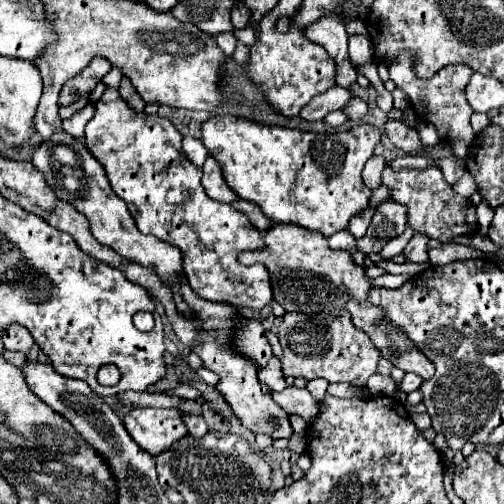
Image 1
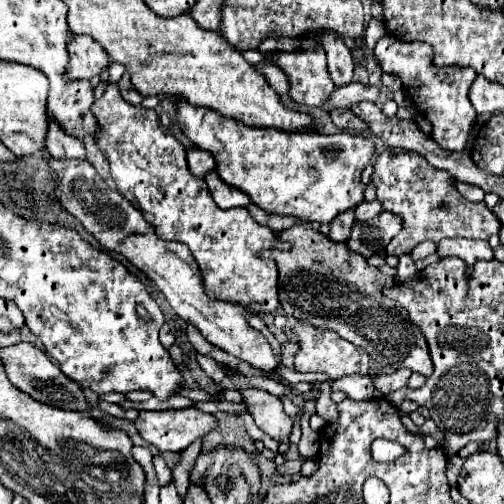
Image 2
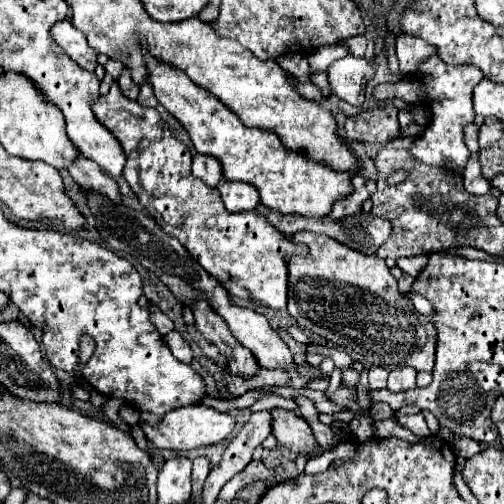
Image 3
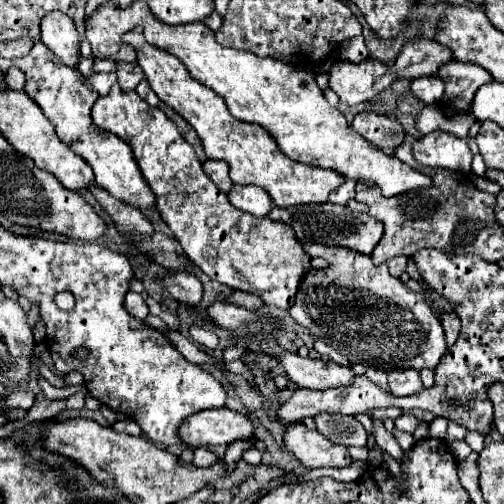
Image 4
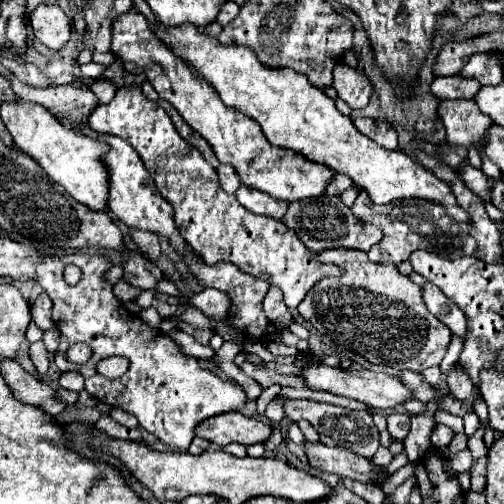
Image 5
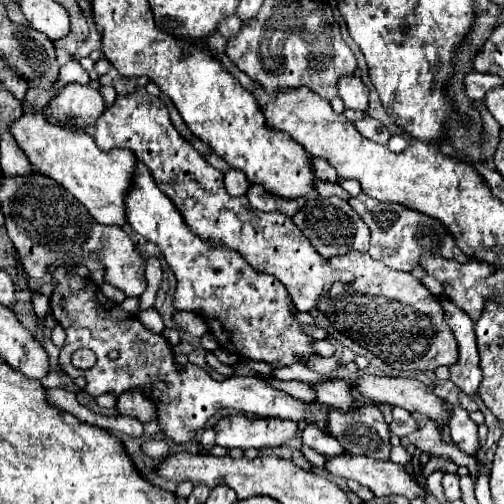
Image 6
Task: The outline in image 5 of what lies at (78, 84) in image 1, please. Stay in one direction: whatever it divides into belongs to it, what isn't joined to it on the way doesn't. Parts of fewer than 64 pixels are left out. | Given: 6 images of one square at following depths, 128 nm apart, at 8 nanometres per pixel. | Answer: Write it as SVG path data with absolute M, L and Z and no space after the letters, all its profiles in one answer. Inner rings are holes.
M40 4L30 16L34 36L50 50L60 50L70 40L70 20L58 4Z

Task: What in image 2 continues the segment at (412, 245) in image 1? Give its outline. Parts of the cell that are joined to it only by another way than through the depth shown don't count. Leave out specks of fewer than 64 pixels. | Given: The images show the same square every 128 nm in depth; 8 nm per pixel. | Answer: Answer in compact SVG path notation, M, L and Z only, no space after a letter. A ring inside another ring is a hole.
M406 254L406 256L402 256L402 258L400 258L398 274L396 274L396 282L410 280L410 278L414 278L414 274L416 274L416 272L418 272L418 270L416 270L416 266L414 266L414 260L410 258L410 254Z

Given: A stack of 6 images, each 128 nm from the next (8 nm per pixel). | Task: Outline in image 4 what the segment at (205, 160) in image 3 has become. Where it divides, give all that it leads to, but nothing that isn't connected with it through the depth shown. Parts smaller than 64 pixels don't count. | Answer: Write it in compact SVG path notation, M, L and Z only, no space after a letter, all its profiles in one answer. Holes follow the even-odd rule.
M206 160L204 162L204 172L212 178L212 182L222 190L228 192L232 188L232 180L228 176L228 164L216 162L216 160Z

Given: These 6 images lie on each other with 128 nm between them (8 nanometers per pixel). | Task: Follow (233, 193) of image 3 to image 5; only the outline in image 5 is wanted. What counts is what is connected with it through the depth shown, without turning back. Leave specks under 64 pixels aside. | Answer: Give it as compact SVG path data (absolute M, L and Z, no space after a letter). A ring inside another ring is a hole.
M240 186L238 192L236 192L236 198L238 202L254 212L254 214L266 214L266 216L274 216L274 218L282 218L284 212L288 210L288 204L282 202L282 200L276 200L272 196L268 196L266 192L260 192L260 190L254 190L254 188L248 188L248 186Z

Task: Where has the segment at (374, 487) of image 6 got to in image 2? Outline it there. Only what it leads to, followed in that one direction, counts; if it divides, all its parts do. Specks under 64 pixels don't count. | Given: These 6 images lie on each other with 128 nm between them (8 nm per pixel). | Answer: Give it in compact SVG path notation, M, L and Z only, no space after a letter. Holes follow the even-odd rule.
M250 388L240 392L244 394L244 404L248 406L248 412L252 414L256 426L276 442L290 444L292 418L284 412L282 402L276 396L268 394L266 390Z

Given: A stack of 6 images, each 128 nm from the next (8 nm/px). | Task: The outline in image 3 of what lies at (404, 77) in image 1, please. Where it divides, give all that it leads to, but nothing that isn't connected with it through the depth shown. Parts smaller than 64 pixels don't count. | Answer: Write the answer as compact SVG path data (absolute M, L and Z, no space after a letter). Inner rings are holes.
M430 58L418 68L416 78L426 84L426 104L432 110L434 118L430 120L422 136L412 142L410 154L424 164L462 170L470 158L470 150L464 144L462 130L466 124L474 122L476 114L472 110L472 90L484 78L484 74L476 66L452 66L444 64L440 58Z

